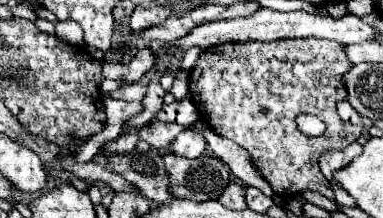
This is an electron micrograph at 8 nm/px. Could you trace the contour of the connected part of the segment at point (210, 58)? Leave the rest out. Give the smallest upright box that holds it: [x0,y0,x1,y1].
[190,40,362,200]

